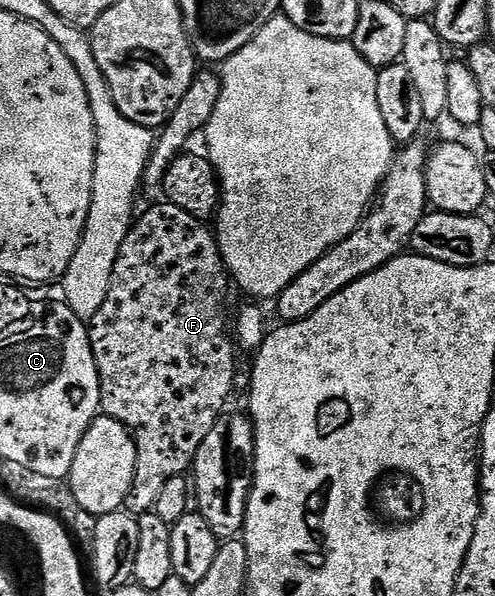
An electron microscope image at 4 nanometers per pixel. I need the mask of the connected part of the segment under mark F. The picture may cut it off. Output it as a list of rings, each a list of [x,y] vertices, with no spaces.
[[[167,202],[159,203],[149,212],[141,211],[133,223],[122,250],[118,250],[106,302],[88,324],[100,375],[103,415],[126,425],[136,440],[134,482],[123,507],[135,518],[151,513],[162,486],[170,478],[185,475],[196,463],[198,450],[225,411],[224,403],[236,380],[238,348],[230,335],[230,320],[228,324],[224,317],[230,273],[224,266],[215,231],[194,214],[186,214],[186,210]]]

